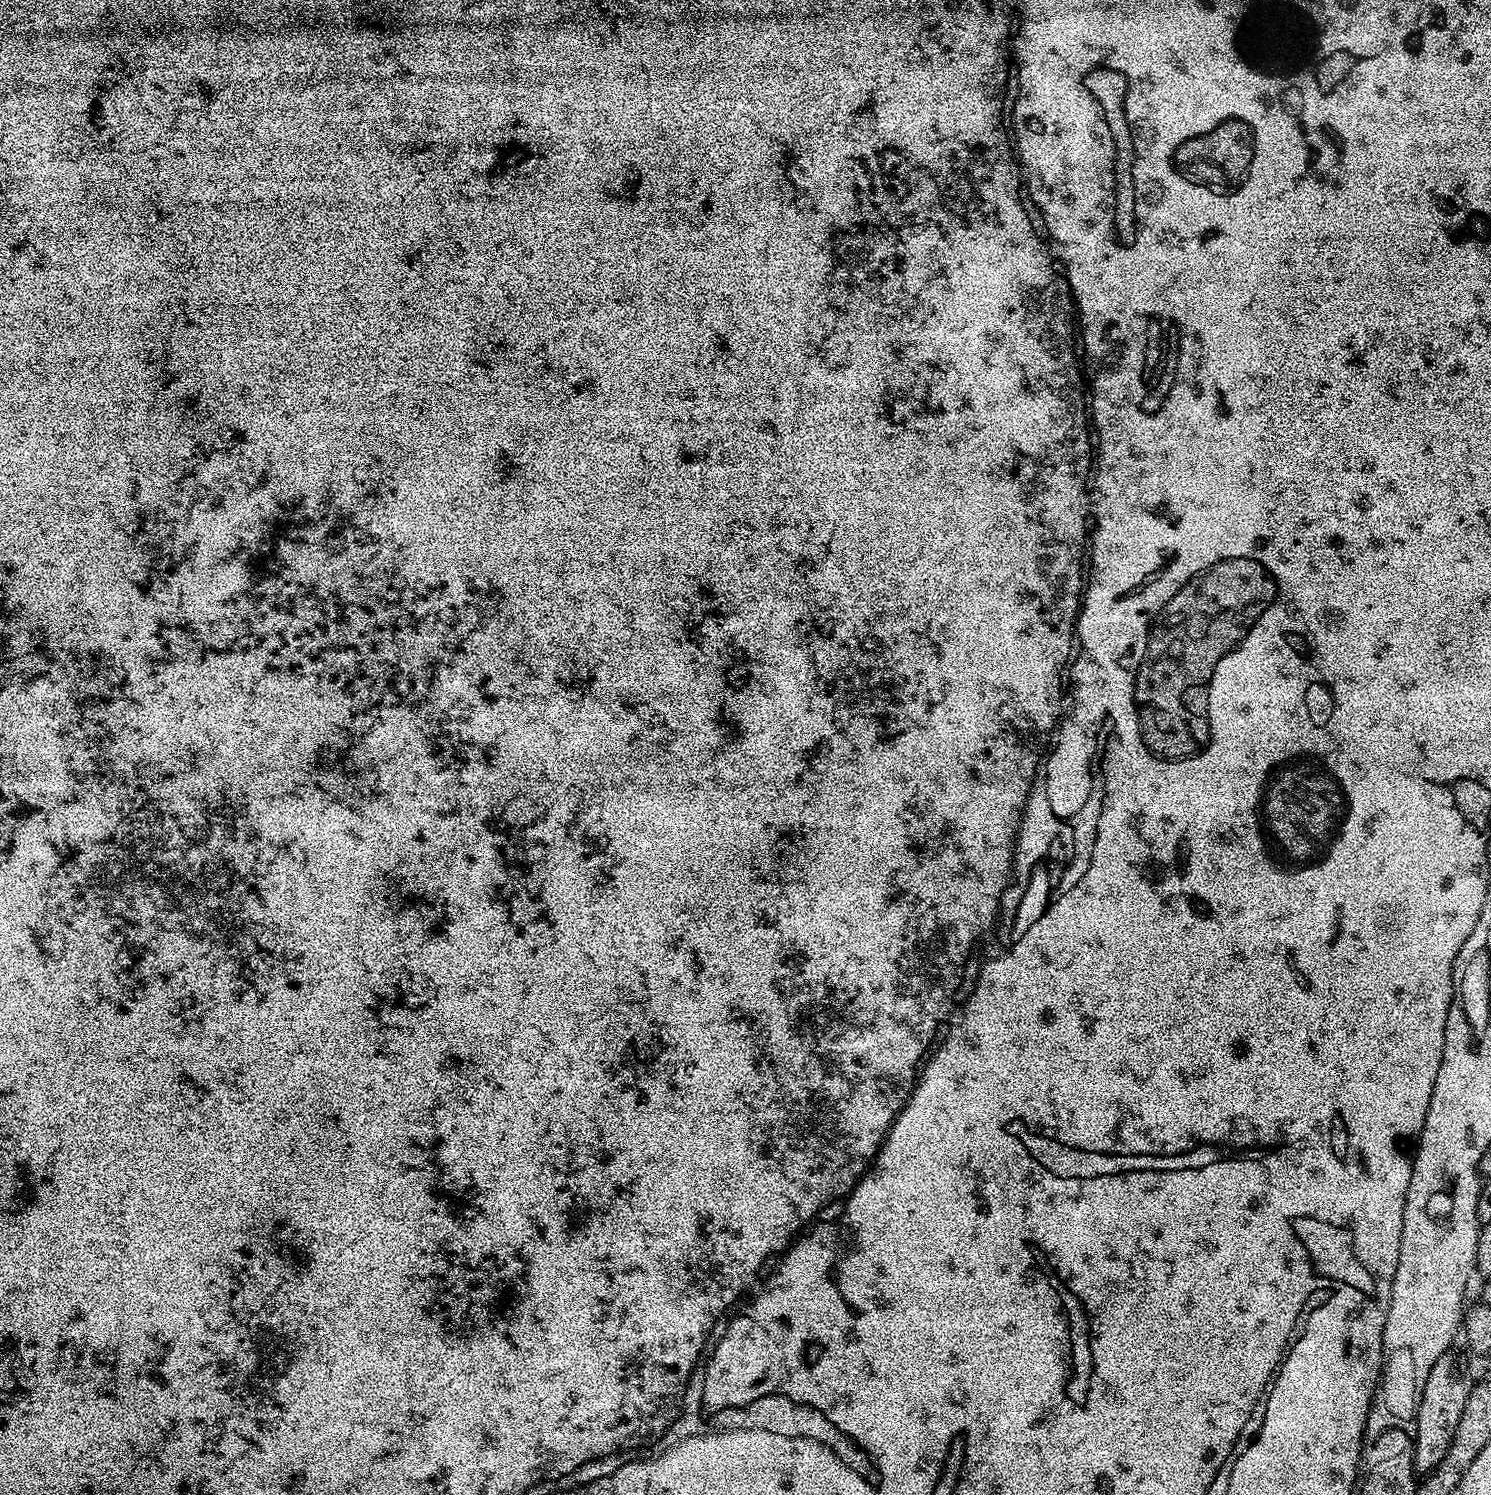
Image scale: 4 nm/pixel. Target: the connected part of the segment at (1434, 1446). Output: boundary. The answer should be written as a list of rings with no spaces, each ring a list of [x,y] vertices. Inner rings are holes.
[[[1452,1354],[1444,1355],[1430,1366],[1430,1374],[1426,1377],[1426,1386],[1422,1390],[1422,1398],[1418,1402],[1418,1410],[1414,1417],[1416,1432],[1412,1442],[1412,1467],[1417,1477],[1423,1478],[1433,1472],[1446,1458],[1446,1450],[1450,1450],[1450,1442],[1454,1442],[1454,1430],[1458,1430],[1458,1422],[1462,1422],[1462,1410],[1466,1410],[1466,1398],[1470,1398],[1474,1380],[1464,1373],[1464,1368]]]

